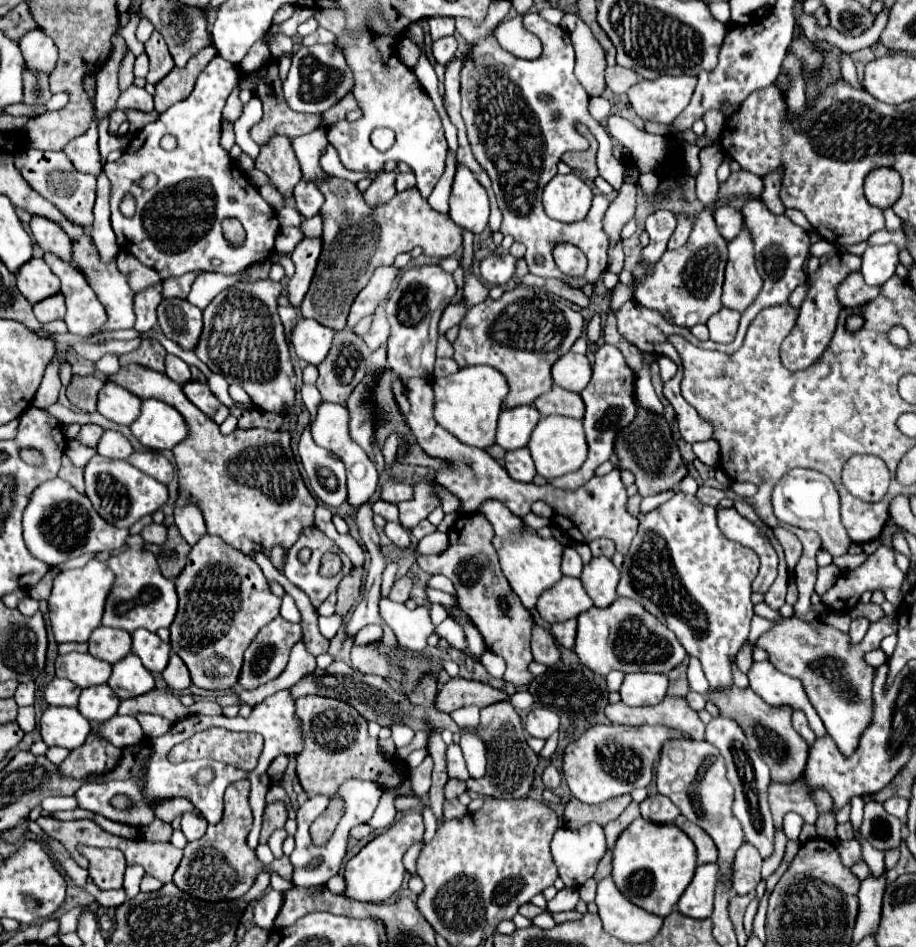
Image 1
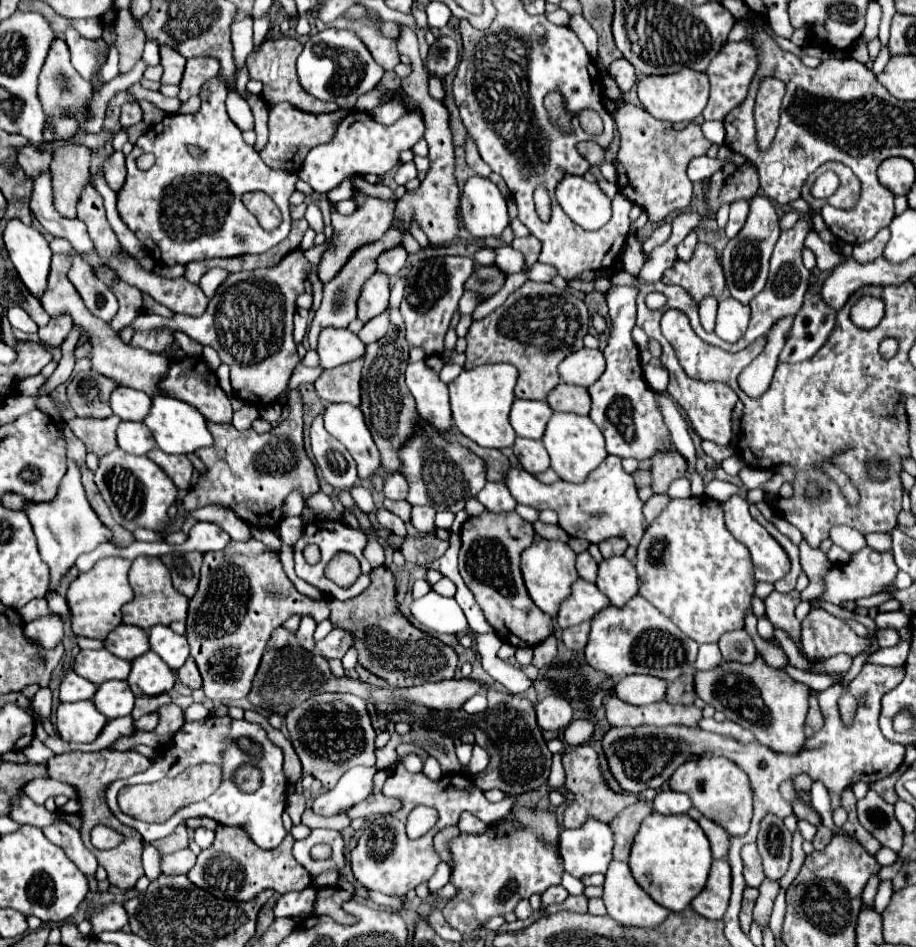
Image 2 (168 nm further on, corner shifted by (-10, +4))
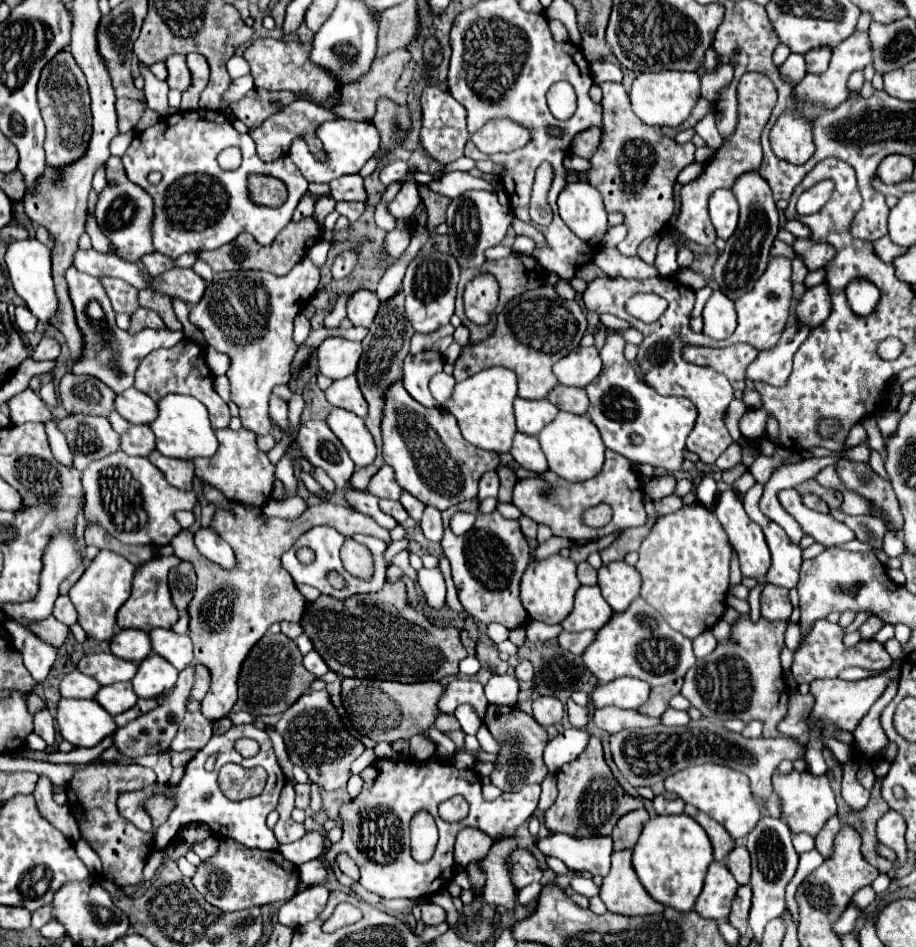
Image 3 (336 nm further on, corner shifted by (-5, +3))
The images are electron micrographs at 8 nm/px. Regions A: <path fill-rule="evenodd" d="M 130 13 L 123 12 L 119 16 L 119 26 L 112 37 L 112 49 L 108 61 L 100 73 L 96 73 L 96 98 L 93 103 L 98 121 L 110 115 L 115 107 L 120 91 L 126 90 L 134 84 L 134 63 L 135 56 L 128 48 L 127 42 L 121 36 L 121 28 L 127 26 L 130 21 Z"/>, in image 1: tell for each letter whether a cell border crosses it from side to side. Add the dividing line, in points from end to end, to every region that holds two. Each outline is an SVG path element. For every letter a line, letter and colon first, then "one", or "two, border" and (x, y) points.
A: two, border (128, 50), (118, 70), (117, 81), (120, 90)

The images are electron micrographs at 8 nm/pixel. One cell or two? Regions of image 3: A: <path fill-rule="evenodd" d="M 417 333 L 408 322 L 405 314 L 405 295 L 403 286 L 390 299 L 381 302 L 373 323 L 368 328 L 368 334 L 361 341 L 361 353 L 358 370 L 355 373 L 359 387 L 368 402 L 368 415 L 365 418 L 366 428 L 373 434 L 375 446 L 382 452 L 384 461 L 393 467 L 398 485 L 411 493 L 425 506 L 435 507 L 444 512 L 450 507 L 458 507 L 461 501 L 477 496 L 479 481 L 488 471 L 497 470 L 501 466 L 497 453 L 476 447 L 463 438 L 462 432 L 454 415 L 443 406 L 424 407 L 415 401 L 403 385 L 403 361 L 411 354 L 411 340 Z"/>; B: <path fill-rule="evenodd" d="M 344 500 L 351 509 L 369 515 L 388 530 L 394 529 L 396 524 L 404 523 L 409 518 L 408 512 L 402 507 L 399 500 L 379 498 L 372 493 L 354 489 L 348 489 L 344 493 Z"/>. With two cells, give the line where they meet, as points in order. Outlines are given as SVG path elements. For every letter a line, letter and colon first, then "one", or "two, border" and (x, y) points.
A: two, border (402, 378), (395, 379), (382, 393), (381, 420), (378, 425), (383, 450)
B: two, border (379, 498), (379, 507), (397, 523)

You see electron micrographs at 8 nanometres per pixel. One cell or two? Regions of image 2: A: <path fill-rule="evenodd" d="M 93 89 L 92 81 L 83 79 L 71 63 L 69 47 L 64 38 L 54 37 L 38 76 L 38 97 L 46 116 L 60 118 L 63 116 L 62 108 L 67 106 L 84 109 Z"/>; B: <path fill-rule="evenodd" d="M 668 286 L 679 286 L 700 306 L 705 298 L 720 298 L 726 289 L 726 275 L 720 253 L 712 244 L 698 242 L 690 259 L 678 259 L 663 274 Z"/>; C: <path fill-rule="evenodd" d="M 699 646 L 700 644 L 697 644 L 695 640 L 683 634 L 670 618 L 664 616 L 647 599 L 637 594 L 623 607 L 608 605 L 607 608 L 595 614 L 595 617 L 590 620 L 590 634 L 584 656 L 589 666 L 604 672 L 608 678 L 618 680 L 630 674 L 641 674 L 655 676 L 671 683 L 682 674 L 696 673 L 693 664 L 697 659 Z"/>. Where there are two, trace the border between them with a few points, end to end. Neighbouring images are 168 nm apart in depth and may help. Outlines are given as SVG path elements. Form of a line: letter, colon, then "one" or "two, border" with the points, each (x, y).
A: one
B: one
C: one

